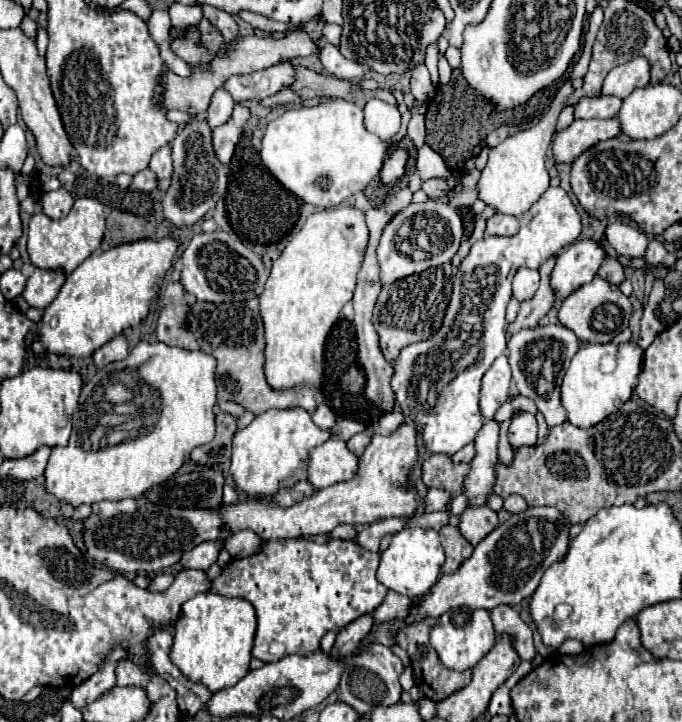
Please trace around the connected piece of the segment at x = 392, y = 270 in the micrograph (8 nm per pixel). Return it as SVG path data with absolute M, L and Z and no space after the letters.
M428 201L428 203L416 203L406 207L382 231L382 237L376 249L380 283L388 285L388 283L394 283L396 279L404 279L412 273L420 273L428 267L436 267L450 261L454 251L458 251L462 231L464 231L462 219L448 203Z

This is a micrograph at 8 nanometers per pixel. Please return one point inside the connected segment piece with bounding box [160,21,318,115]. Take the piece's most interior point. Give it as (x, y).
(192, 94)

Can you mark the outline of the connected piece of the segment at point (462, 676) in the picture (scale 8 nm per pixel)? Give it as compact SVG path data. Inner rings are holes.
M426 617L422 621L416 621L416 623L410 623L410 625L404 625L398 633L396 633L396 643L408 651L410 655L410 661L412 661L412 669L414 669L414 679L416 679L416 687L432 701L442 701L446 699L448 695L452 695L454 691L466 687L470 683L470 677L472 677L472 671L452 671L448 667L444 667L436 655L436 651L432 649L430 641L428 641L428 635L430 635L430 629L434 627L434 617Z

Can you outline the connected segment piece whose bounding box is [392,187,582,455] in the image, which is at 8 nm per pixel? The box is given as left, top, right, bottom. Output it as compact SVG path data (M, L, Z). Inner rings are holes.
M548 187L536 201L536 207L520 217L520 231L516 235L488 235L472 245L470 255L460 265L460 273L453 278L452 301L442 329L432 339L406 347L394 363L392 389L396 401L404 419L408 417L422 425L422 441L428 451L454 455L474 441L484 425L478 409L480 379L492 361L506 351L506 305L512 297L512 275L518 267L538 269L556 251L574 243L580 231L580 215L570 195L562 187Z

